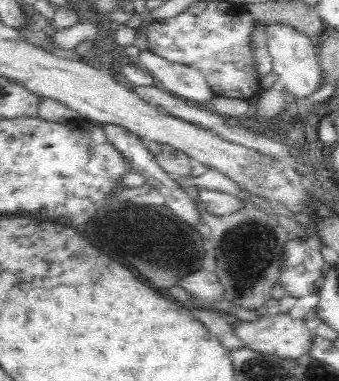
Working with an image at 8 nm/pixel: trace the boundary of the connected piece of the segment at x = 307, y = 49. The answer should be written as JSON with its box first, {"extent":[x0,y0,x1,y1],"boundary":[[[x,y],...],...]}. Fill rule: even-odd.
{"extent":[265,21,320,100],"boundary":[[[290,21],[265,24],[266,46],[271,58],[272,72],[277,77],[277,85],[294,100],[308,98],[320,86],[320,65],[318,47],[313,40]]]}

